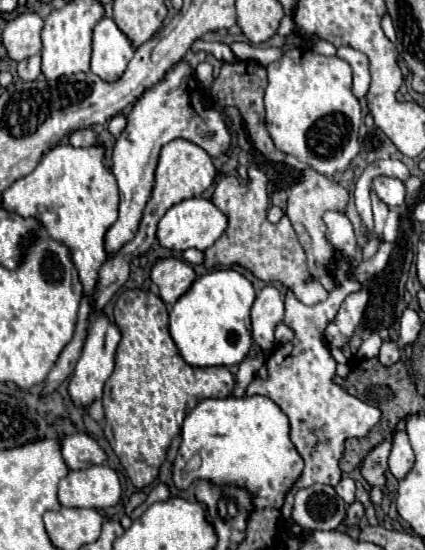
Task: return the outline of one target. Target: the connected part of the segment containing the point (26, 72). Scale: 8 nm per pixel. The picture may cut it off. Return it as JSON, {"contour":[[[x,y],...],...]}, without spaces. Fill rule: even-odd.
{"contour":[[[34,55],[18,63],[18,75],[22,81],[34,81],[40,75],[40,55]]]}

